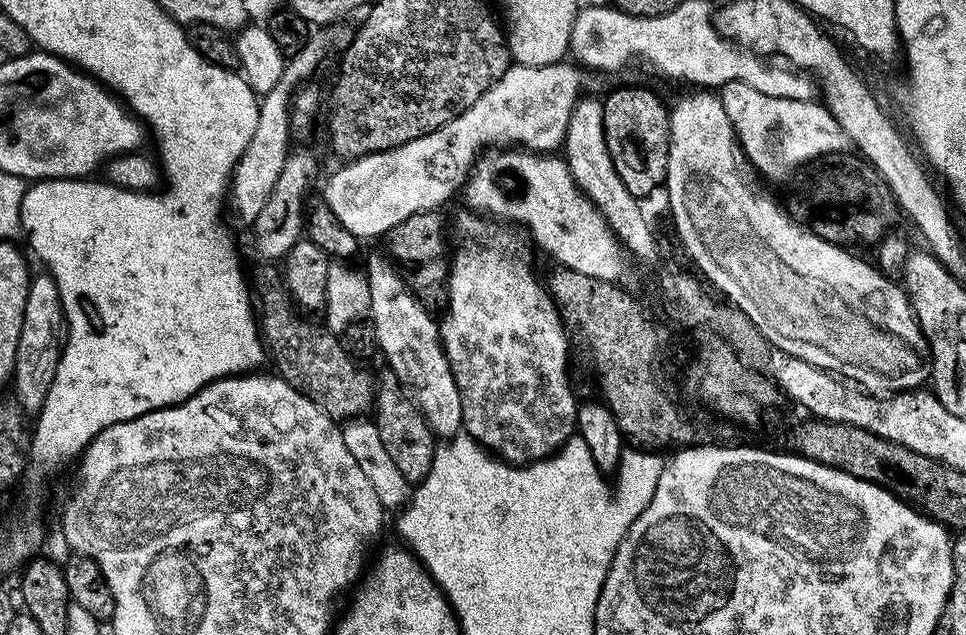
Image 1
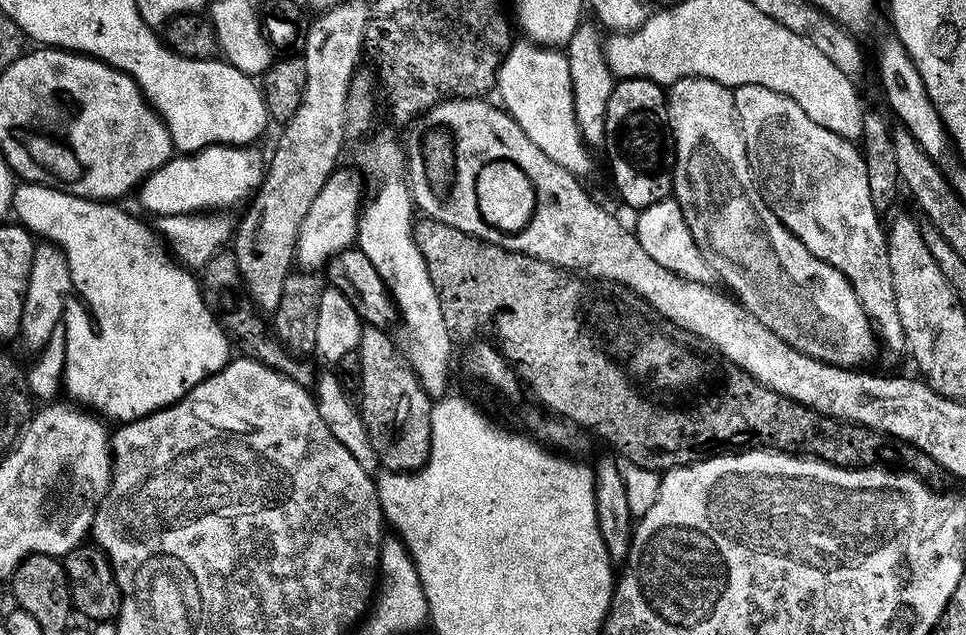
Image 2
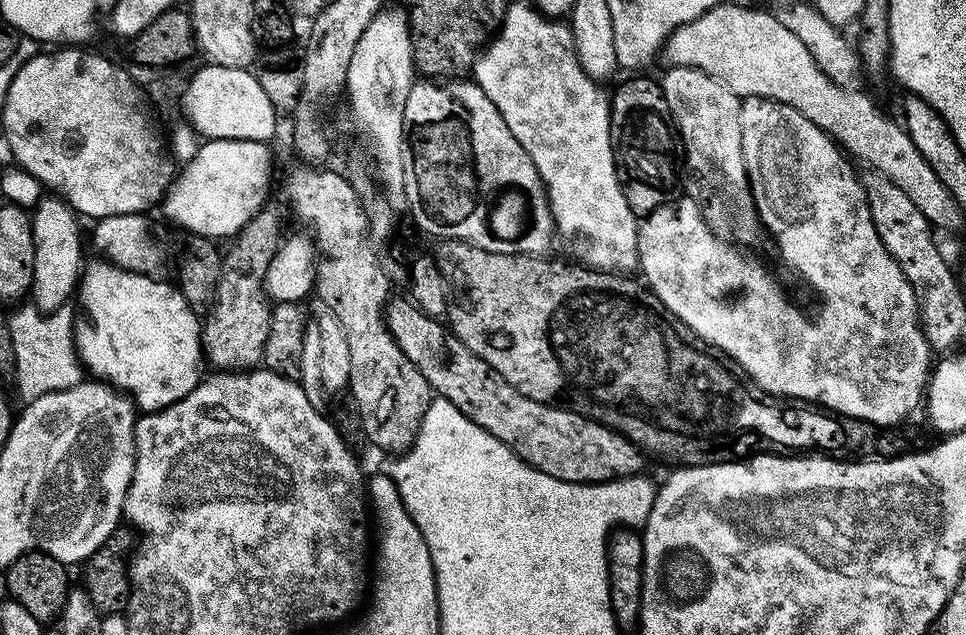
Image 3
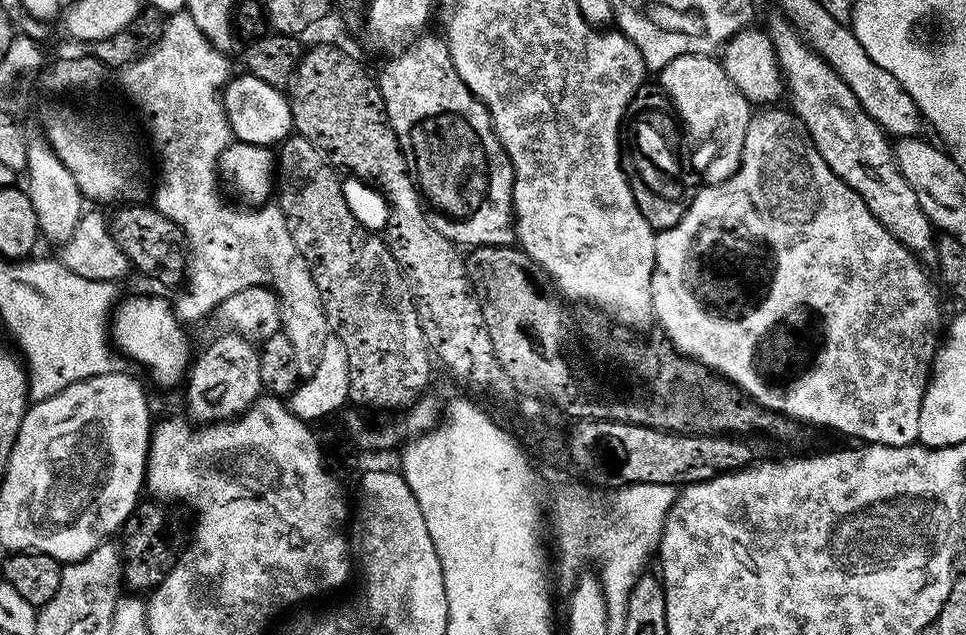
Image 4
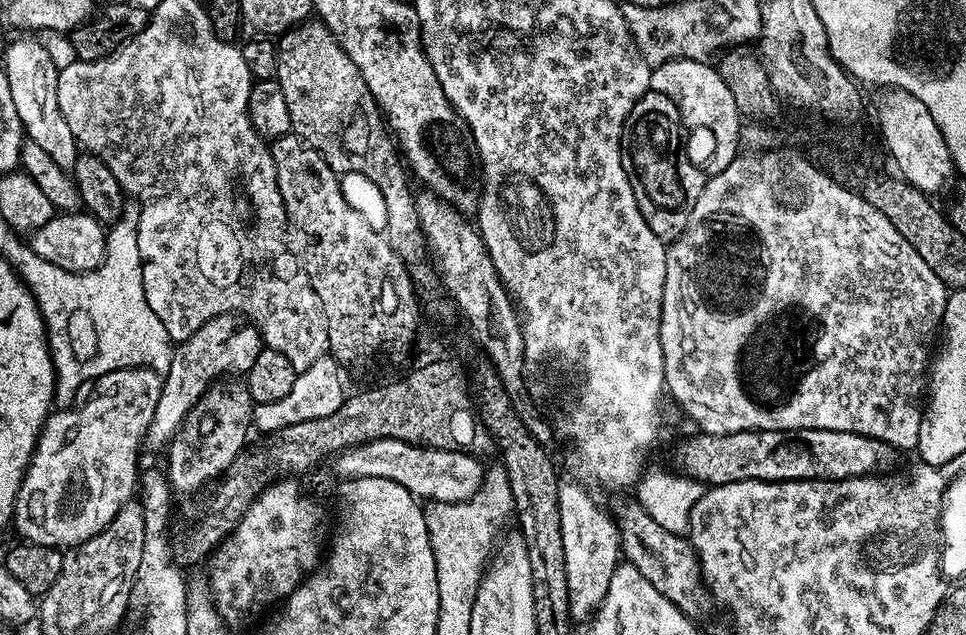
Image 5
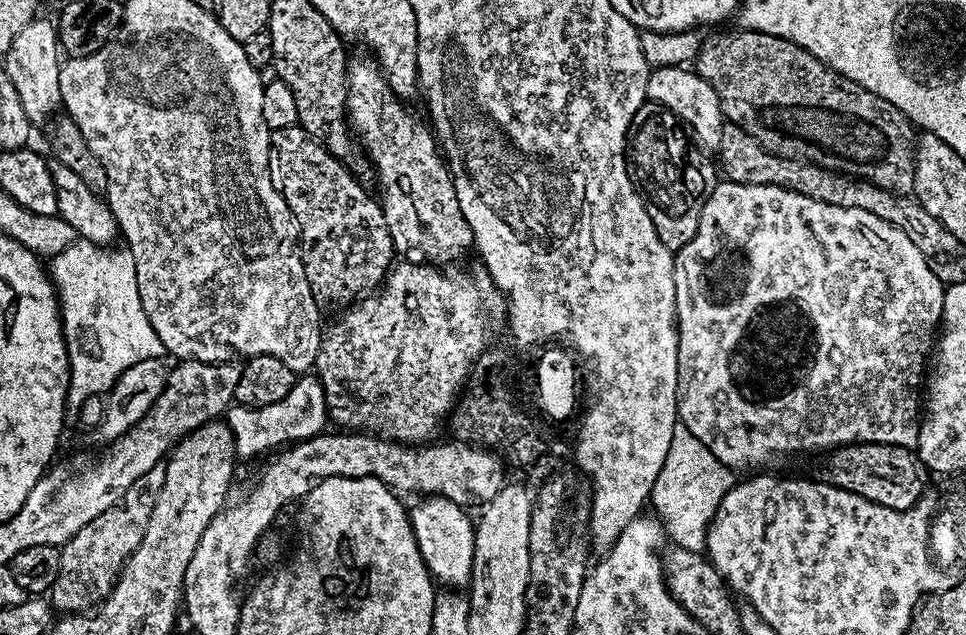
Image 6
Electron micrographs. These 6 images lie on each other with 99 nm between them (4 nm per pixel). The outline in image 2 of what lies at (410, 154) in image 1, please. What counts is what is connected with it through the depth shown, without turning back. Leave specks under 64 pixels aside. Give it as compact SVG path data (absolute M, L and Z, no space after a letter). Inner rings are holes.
M343 170L333 172L326 186L318 190L318 198L314 198L310 211L302 222L302 230L296 243L295 263L304 270L323 269L333 253L341 252L357 239L358 217L361 211L359 178L352 172Z

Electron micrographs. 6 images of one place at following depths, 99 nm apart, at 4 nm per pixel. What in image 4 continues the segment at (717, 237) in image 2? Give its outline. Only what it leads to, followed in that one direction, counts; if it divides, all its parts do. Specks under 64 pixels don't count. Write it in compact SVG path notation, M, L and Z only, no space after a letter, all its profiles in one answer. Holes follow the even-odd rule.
M682 54L671 60L661 72L658 73L658 84L665 96L668 97L679 123L683 125L692 136L713 136L716 139L716 153L708 160L704 168L705 185L720 184L723 180L729 180L740 168L740 155L746 138L746 130L750 119L750 105L746 97L730 82L730 78L724 72L723 63L711 55Z

